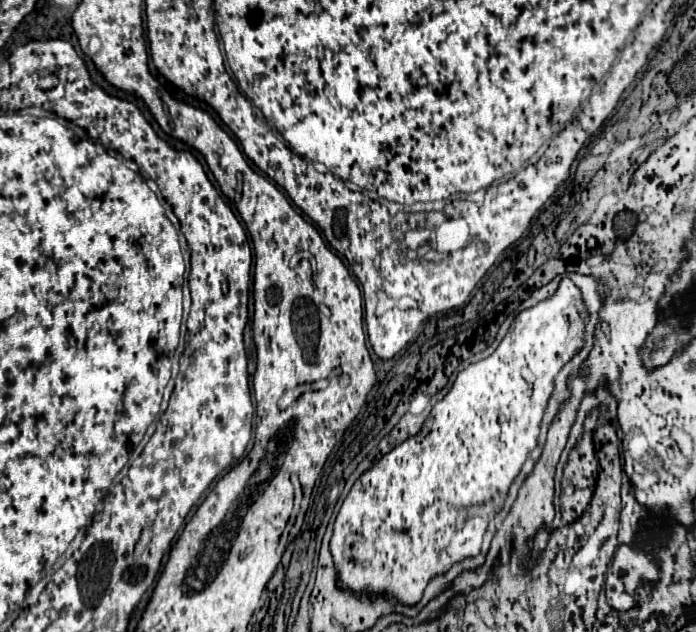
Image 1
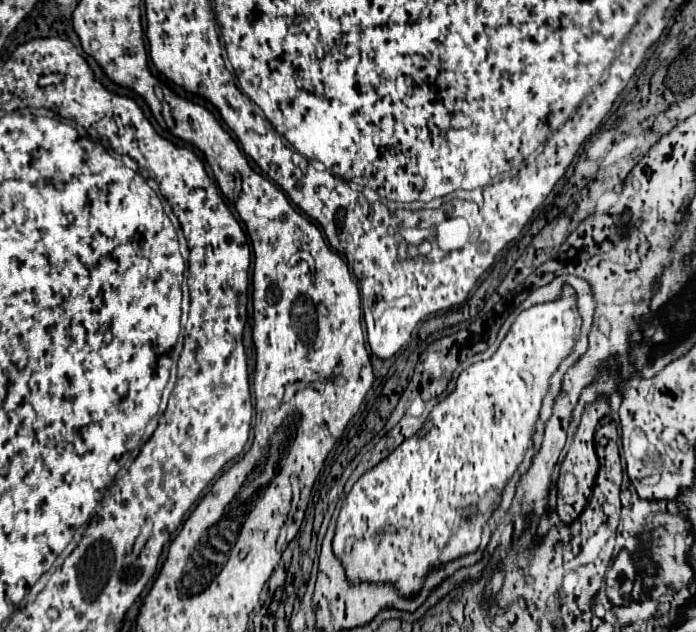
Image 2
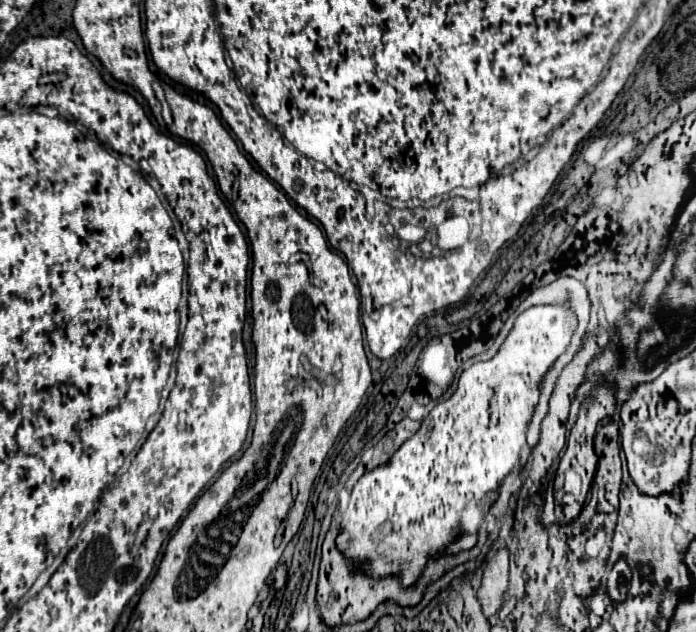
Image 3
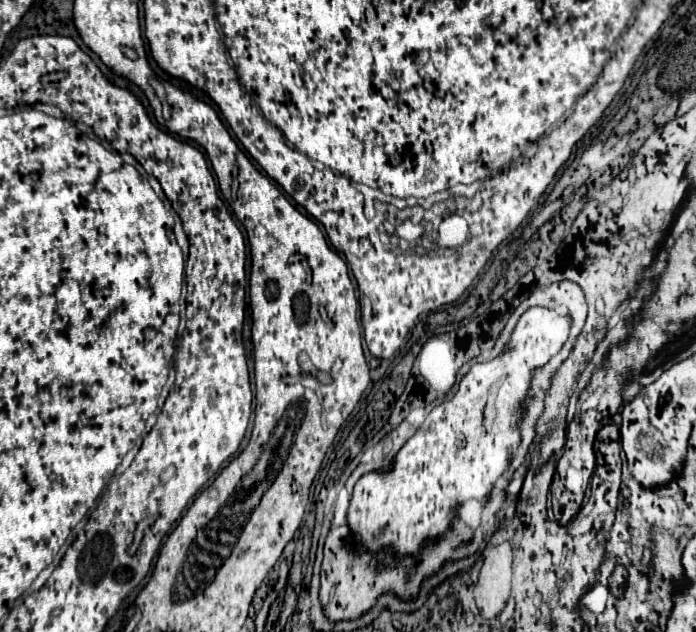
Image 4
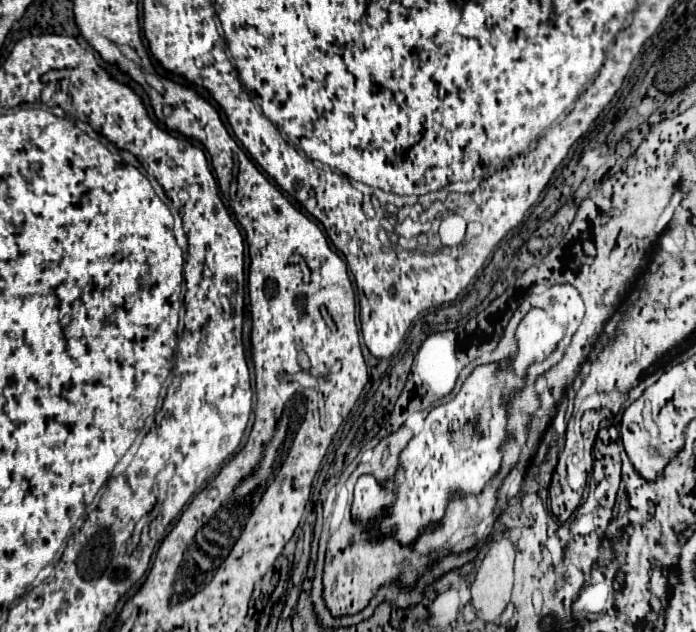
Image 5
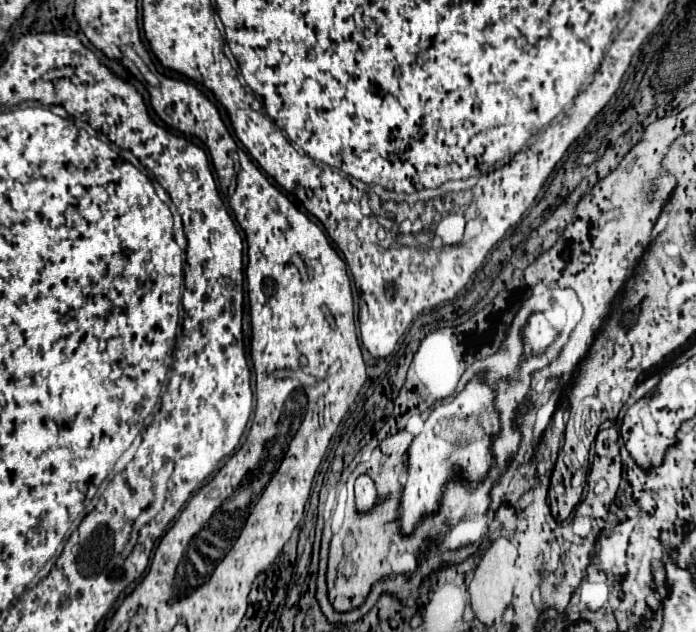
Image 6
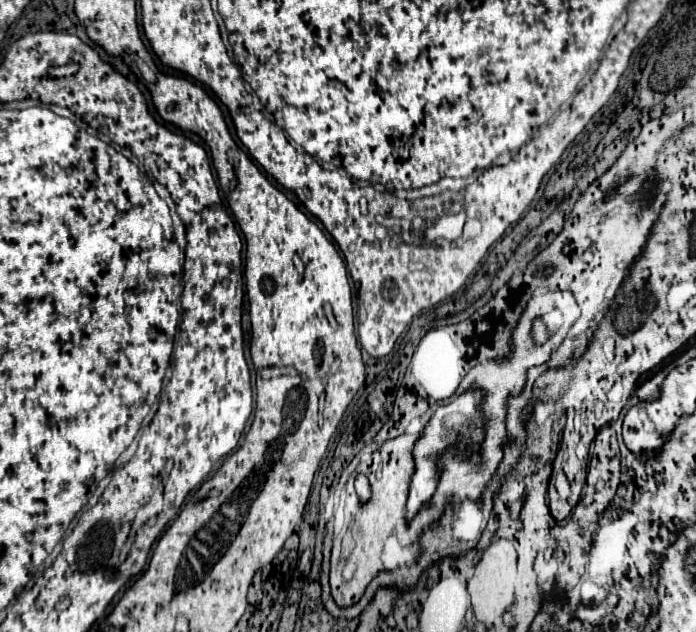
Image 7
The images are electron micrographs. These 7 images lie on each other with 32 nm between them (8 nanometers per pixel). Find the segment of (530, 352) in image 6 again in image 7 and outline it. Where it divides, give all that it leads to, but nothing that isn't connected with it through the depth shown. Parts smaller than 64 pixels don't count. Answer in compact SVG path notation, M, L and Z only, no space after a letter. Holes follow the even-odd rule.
M536 318L532 322L532 340L534 340L534 344L542 346L548 338L550 338L550 328L546 326L546 322L542 318Z

